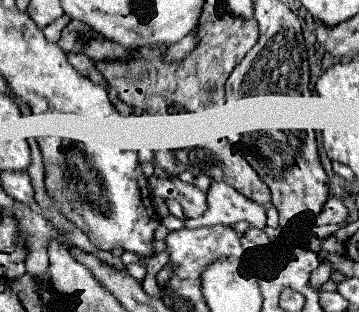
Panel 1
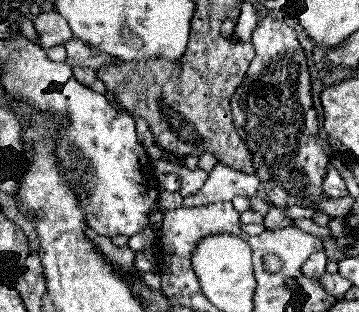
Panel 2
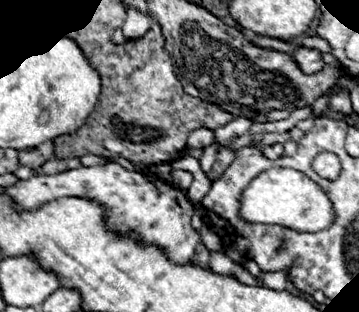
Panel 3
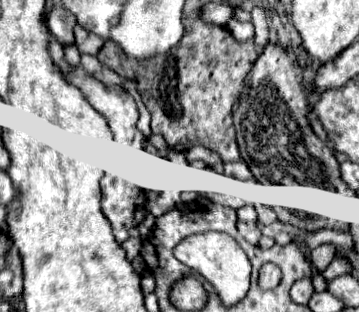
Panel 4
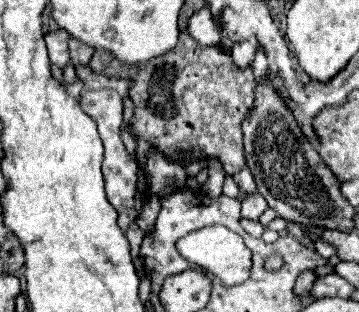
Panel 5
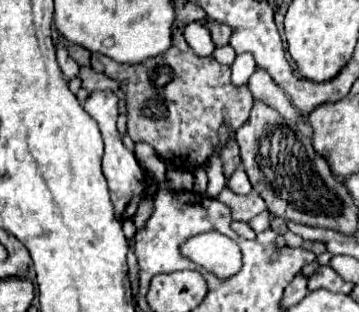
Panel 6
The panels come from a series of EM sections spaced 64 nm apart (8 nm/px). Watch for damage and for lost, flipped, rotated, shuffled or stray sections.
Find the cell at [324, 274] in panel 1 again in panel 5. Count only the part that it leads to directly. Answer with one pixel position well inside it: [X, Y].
[303, 289]

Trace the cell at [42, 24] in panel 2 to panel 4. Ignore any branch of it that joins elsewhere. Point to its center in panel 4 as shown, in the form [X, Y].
[61, 21]

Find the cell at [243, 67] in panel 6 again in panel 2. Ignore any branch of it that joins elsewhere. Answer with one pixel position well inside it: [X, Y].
[244, 28]

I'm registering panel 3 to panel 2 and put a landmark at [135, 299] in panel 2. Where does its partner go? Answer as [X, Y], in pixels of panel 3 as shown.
[250, 287]

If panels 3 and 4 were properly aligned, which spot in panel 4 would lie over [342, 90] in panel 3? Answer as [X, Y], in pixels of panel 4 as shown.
[337, 243]

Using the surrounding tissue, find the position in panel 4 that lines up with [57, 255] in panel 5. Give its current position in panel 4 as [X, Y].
[55, 274]

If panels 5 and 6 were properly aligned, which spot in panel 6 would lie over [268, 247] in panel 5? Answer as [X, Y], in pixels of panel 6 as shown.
[263, 246]

